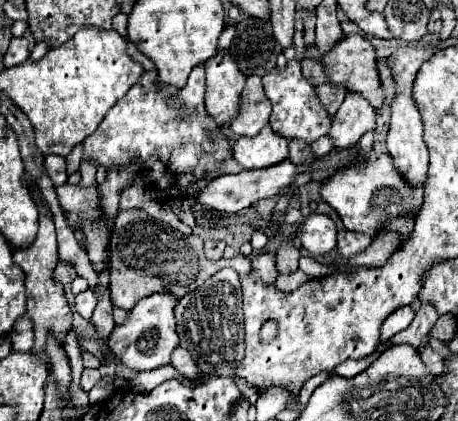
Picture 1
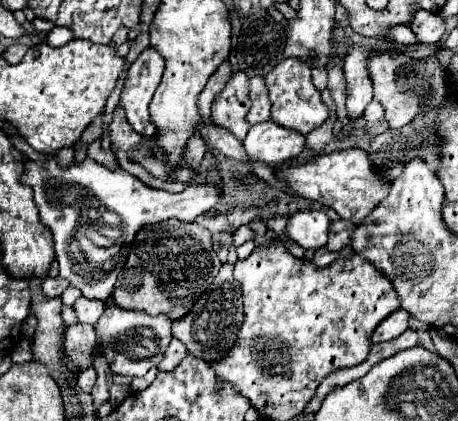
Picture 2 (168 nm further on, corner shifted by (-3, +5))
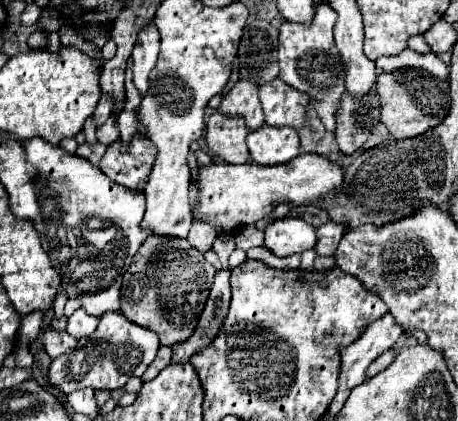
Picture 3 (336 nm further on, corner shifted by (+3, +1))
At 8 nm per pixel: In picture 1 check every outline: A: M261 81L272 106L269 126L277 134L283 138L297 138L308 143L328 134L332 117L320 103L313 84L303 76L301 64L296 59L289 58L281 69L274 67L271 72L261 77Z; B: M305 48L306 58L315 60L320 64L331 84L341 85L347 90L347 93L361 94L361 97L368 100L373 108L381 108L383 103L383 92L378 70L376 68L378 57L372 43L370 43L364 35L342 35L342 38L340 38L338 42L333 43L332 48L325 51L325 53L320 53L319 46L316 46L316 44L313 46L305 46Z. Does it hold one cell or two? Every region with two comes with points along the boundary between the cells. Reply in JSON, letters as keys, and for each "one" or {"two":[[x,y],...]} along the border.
{"A":"one","B":"one"}

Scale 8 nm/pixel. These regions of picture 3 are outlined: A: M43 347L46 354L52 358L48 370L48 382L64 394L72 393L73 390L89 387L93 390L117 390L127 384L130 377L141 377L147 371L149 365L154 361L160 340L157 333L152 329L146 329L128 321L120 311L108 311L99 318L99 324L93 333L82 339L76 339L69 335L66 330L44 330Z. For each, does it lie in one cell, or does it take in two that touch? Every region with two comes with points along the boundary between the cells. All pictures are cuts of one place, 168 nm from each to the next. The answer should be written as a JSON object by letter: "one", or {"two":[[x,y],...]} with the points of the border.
{"A":{"two":[[79,339],[73,350],[64,352],[52,359]]}}

